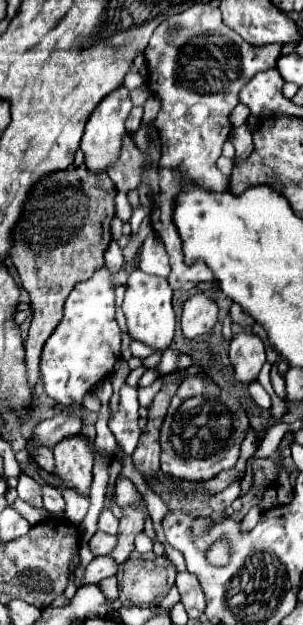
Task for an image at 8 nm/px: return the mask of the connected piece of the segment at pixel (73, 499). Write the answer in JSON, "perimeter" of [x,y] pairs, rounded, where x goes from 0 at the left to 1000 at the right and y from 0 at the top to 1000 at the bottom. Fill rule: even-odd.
{"perimeter":[[[195,778],[195,787],[208,790],[215,797],[215,826],[228,835],[248,835],[254,842],[267,838],[274,826],[287,822],[287,810],[294,810],[294,797],[287,794],[267,794],[254,784],[234,784],[234,781],[201,781]]]}

